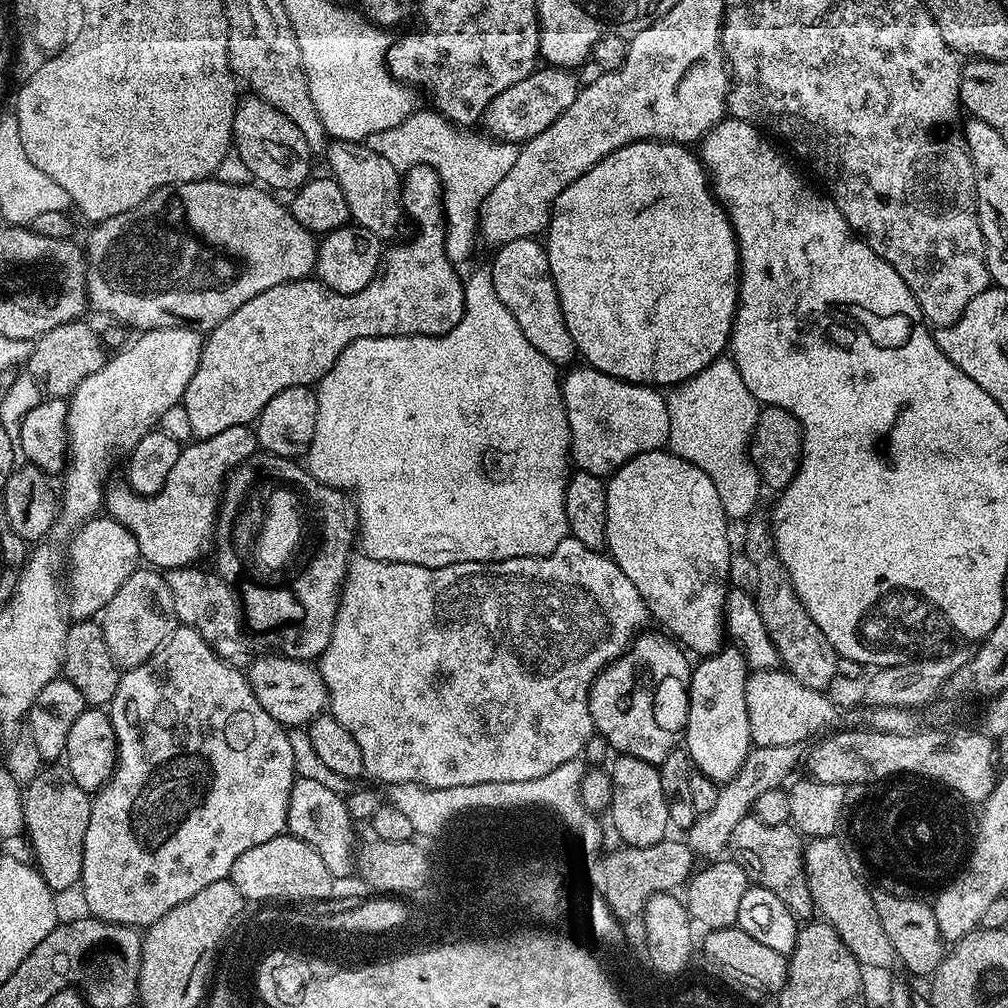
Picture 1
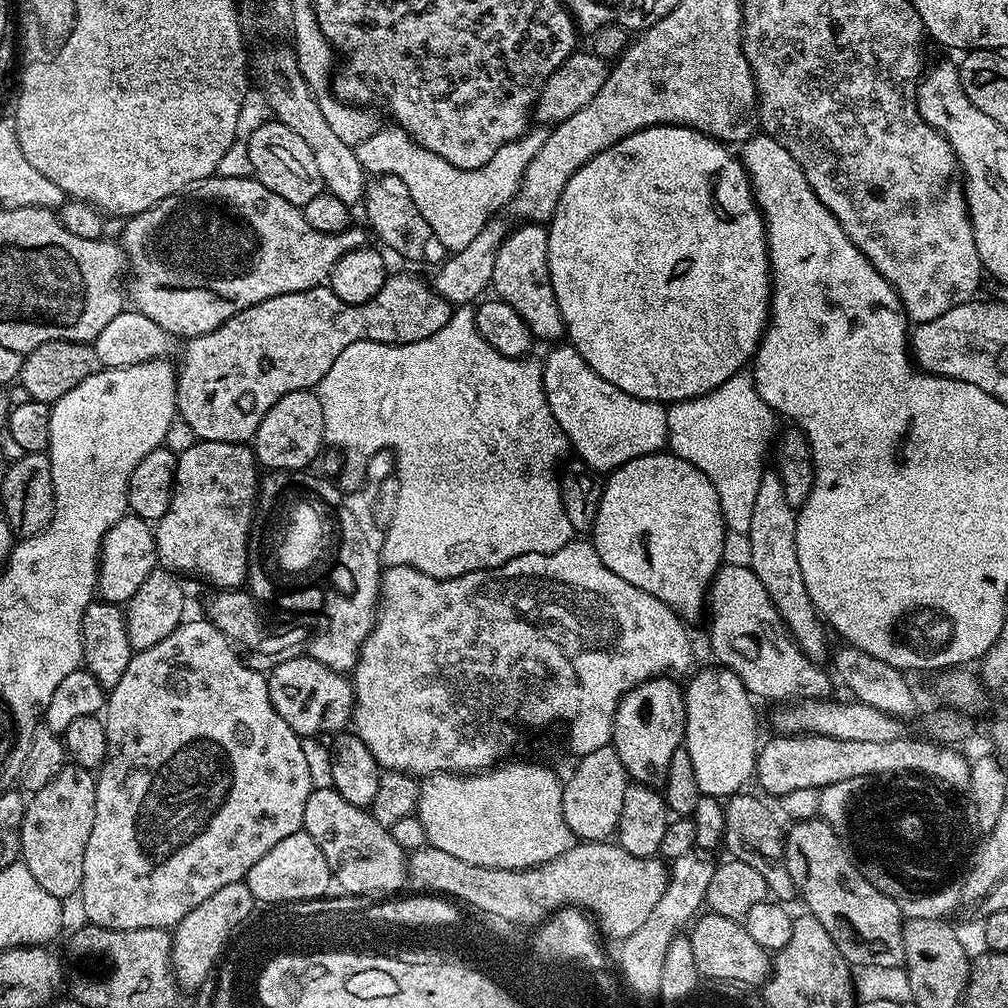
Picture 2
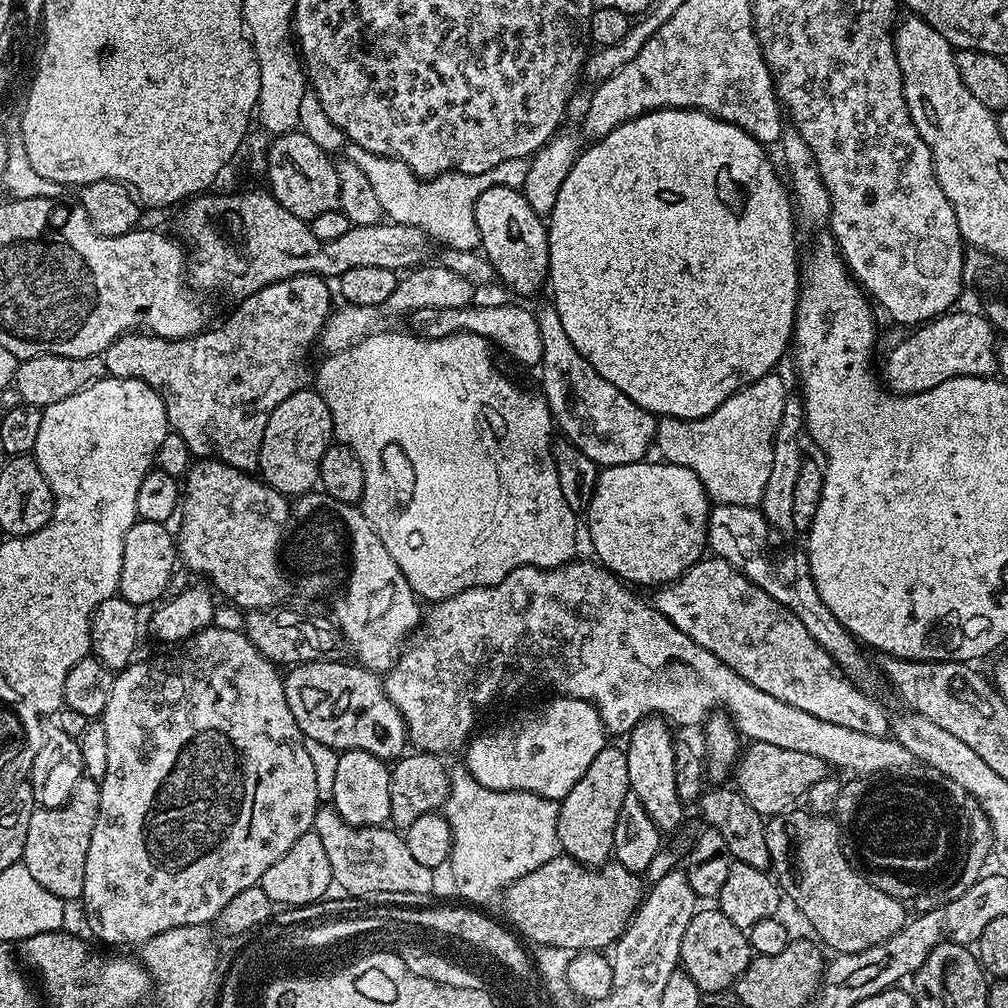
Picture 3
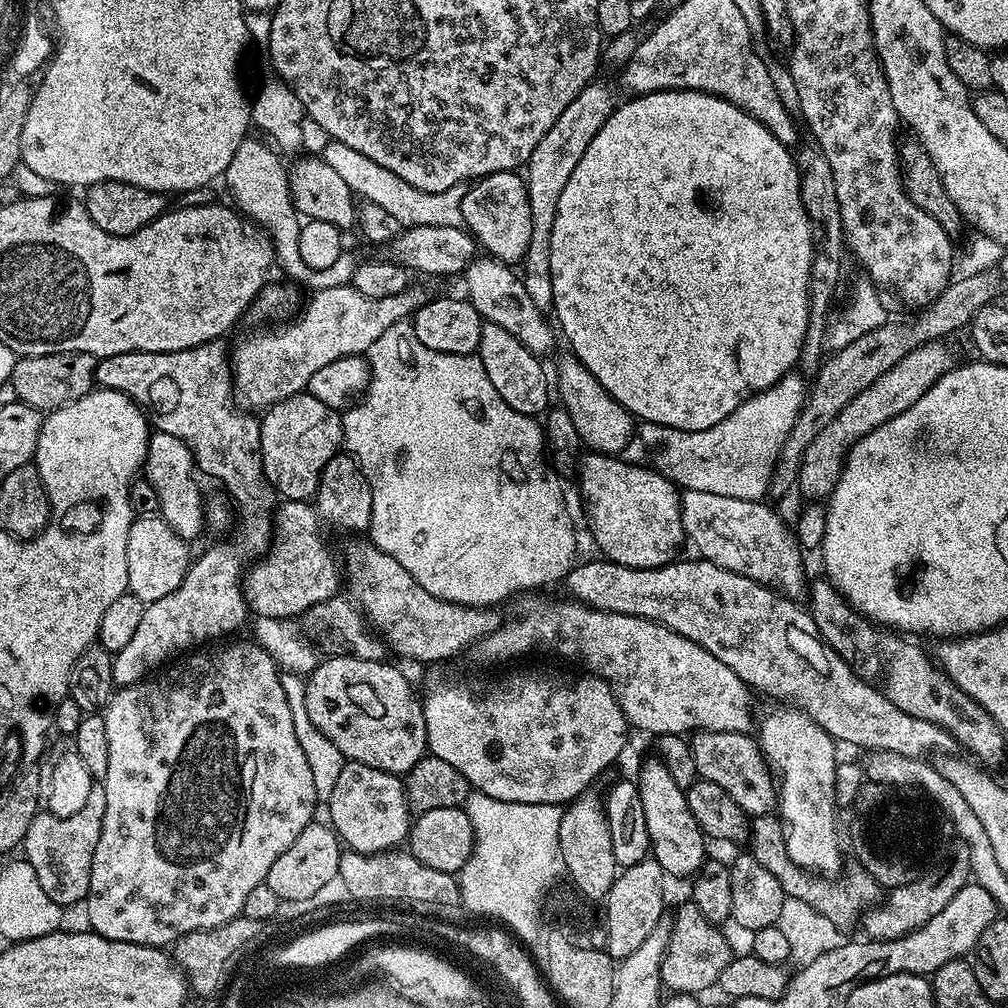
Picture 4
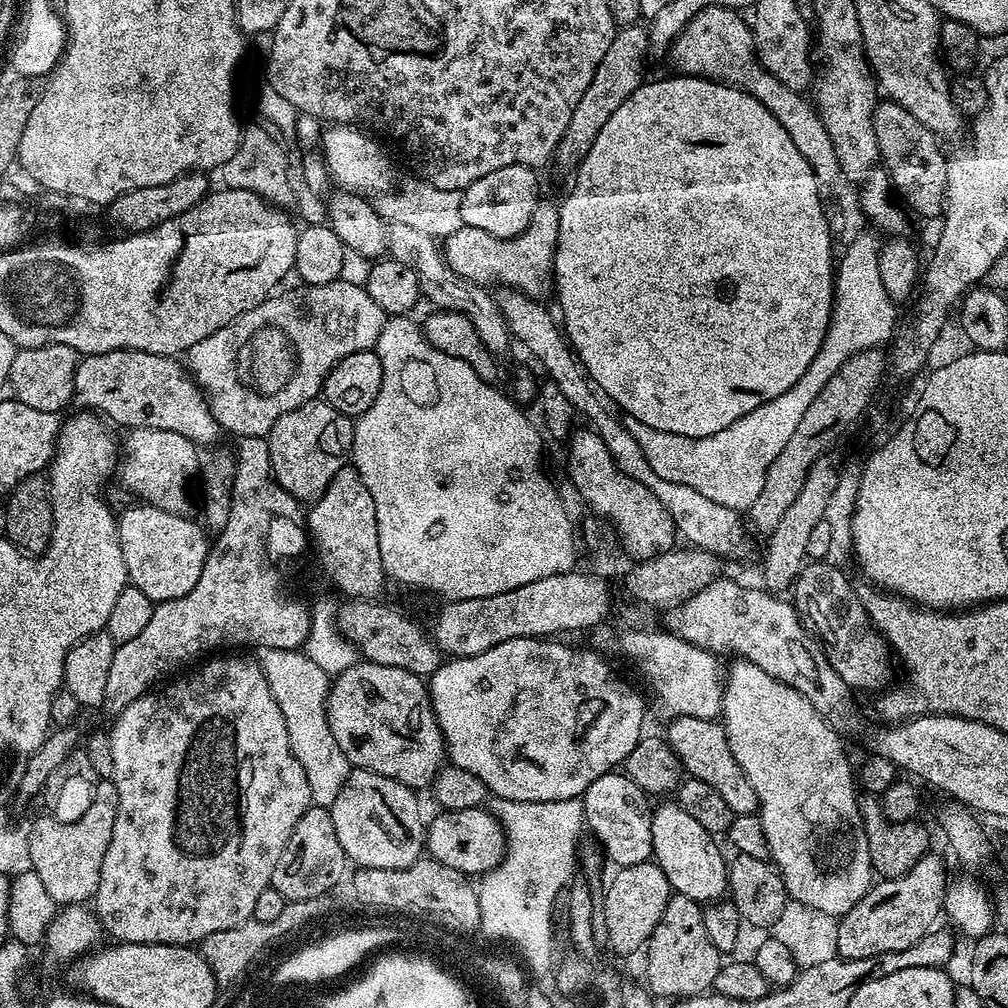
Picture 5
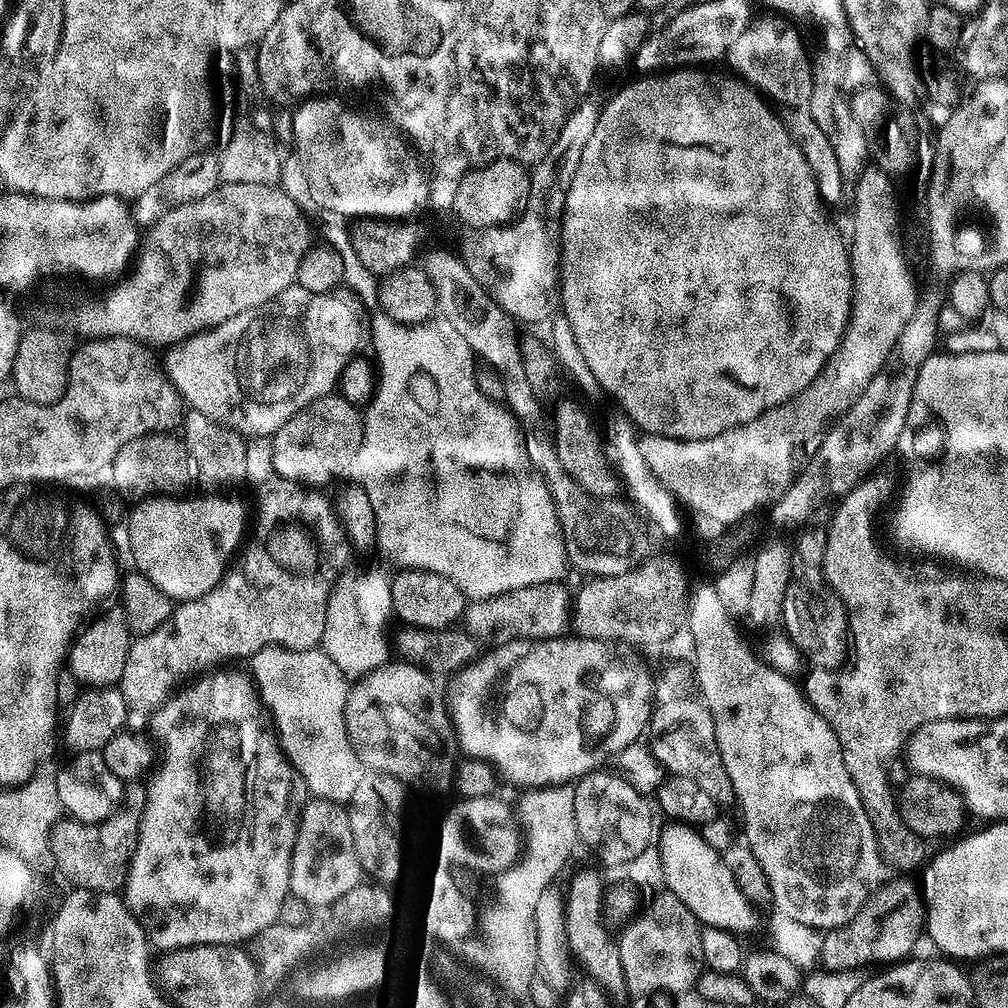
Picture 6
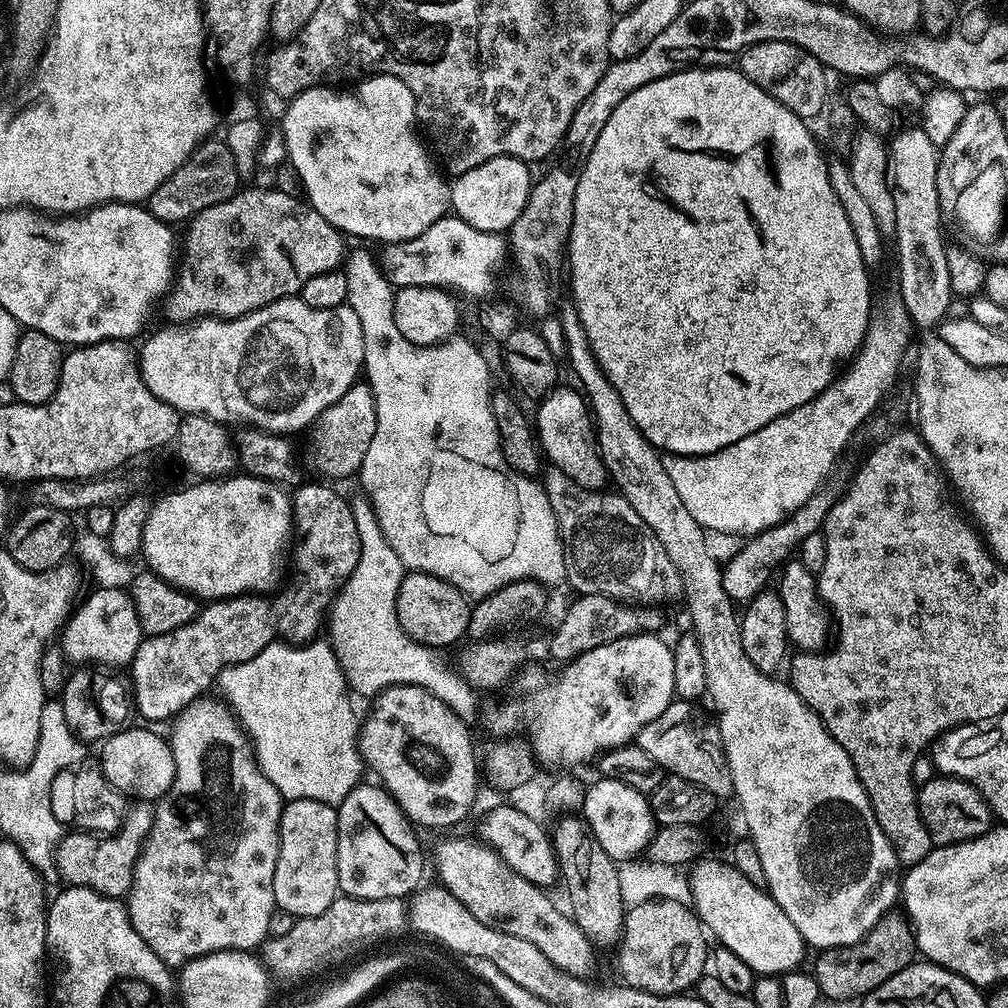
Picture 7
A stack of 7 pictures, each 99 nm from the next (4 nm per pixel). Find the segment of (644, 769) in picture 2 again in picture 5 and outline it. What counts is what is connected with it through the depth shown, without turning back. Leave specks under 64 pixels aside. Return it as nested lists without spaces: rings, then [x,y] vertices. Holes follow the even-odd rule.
[[[675,802],[669,804],[656,804],[652,817],[652,854],[655,867],[659,868],[669,879],[671,891],[678,896],[685,896],[697,902],[716,902],[728,891],[728,864],[726,856],[720,853],[720,848],[715,844],[713,833],[702,830],[686,810]]]

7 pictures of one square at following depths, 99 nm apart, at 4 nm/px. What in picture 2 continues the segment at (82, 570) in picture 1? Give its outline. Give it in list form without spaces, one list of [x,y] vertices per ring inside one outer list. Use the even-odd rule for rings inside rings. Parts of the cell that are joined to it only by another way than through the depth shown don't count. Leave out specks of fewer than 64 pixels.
[[[125,514],[104,535],[104,540],[100,543],[99,599],[109,604],[127,605],[128,600],[157,567],[156,534],[153,525],[140,516]]]

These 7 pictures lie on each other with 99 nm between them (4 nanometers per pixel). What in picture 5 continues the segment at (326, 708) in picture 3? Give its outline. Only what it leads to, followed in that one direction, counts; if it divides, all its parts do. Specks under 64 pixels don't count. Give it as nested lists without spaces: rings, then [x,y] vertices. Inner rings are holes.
[[[357,662],[337,675],[328,689],[328,725],[349,765],[394,778],[413,790],[427,789],[446,760],[444,736],[436,722],[428,685],[405,668]]]

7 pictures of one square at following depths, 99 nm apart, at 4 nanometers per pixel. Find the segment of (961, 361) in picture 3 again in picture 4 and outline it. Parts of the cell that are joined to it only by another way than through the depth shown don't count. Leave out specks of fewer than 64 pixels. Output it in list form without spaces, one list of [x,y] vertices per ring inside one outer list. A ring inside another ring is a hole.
[[[937,342],[918,346],[918,350],[910,350],[910,354],[906,354],[902,362],[898,362],[898,366],[890,366],[890,370],[886,370],[886,374],[882,374],[878,382],[866,386],[866,390],[862,390],[862,394],[858,394],[844,406],[825,428],[818,430],[814,442],[806,446],[806,454],[802,454],[800,459],[798,492],[808,502],[820,502],[832,495],[844,469],[844,459],[859,440],[866,438],[870,430],[890,422],[890,418],[898,418],[898,414],[910,410],[910,406],[914,406],[914,402],[918,402],[918,398],[922,398],[922,394],[926,394],[930,386],[937,384],[946,373],[952,371],[952,352],[946,345],[947,343]]]

